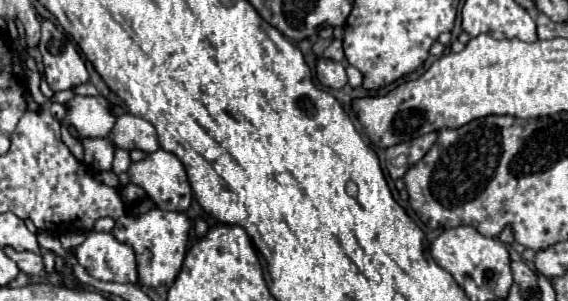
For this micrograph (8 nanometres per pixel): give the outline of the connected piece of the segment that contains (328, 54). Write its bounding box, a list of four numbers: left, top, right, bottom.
[323,40,344,61]

